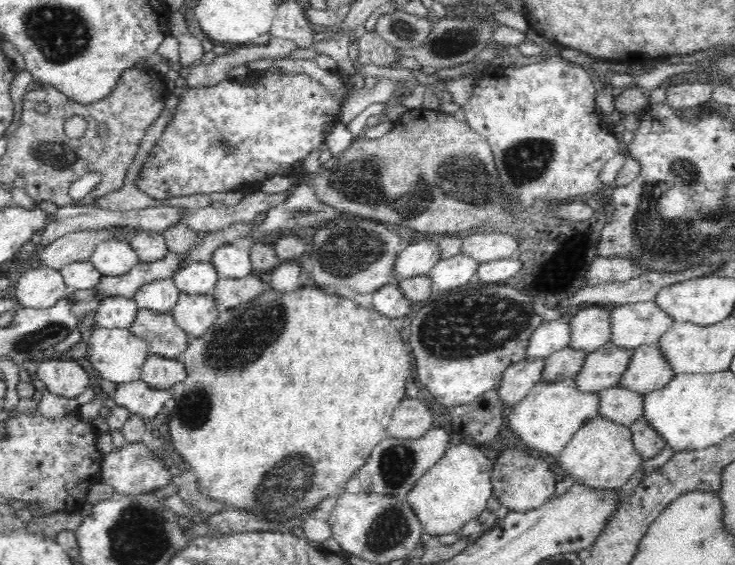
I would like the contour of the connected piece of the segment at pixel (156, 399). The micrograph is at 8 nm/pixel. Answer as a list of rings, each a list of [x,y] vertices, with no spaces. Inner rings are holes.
[[[140,379],[131,383],[118,383],[112,400],[118,407],[128,409],[131,414],[150,419],[156,417],[165,402],[173,396],[171,389],[155,389]]]

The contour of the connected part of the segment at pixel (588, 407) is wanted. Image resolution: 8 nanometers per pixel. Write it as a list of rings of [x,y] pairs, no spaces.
[[[575,379],[540,381],[531,391],[510,408],[506,414],[508,430],[520,440],[520,447],[532,448],[543,457],[557,455],[566,443],[579,431],[580,427],[598,416],[599,393],[580,392],[575,387]]]

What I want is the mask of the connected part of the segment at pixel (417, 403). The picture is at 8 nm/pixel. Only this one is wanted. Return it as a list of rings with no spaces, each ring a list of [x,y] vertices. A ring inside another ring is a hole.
[[[406,397],[394,410],[386,432],[394,438],[420,438],[432,427],[431,410],[419,399]]]

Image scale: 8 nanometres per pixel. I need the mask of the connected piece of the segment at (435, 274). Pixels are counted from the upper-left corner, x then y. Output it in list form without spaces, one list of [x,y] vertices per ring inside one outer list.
[[[458,254],[457,256],[441,259],[432,270],[430,280],[436,294],[466,285],[477,275],[479,263],[474,258]]]

